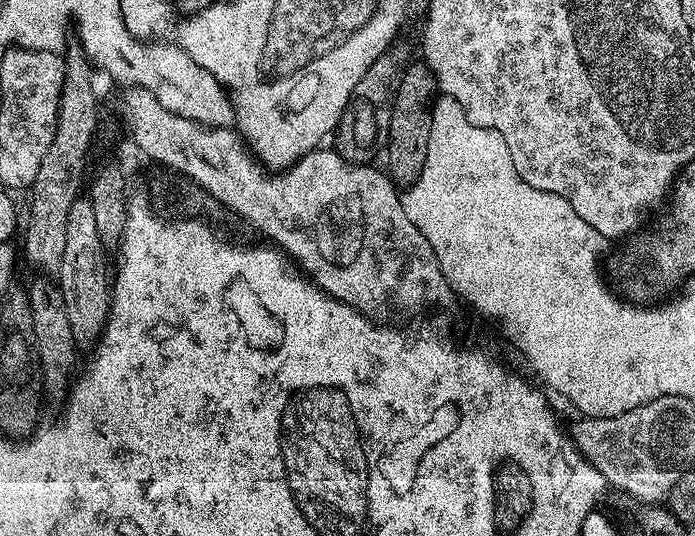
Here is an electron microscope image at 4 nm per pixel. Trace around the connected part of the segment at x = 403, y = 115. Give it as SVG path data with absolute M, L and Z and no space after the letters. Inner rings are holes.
M417 62L405 67L393 97L390 130L388 131L387 171L397 187L412 185L421 176L430 142L430 127L433 125L432 110L439 95L439 84L427 64Z

